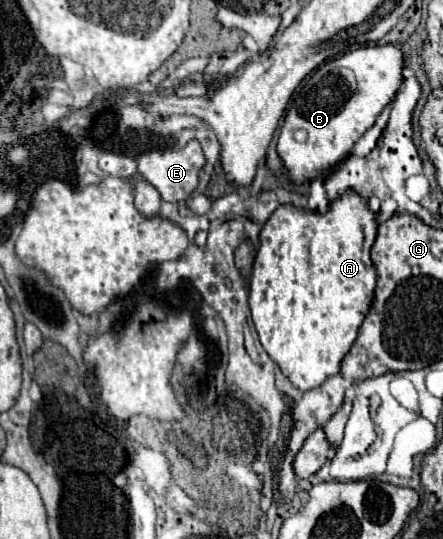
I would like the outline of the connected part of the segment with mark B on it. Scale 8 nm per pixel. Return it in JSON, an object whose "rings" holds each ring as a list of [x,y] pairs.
{"rings":[[[384,44],[384,46],[366,46],[366,48],[356,48],[350,50],[348,54],[324,62],[314,74],[312,78],[308,78],[300,90],[298,96],[294,96],[286,120],[282,124],[280,130],[280,138],[278,138],[278,154],[284,162],[284,168],[288,170],[288,176],[296,182],[302,184],[306,180],[314,180],[320,174],[328,174],[350,150],[352,146],[364,136],[364,132],[368,128],[374,126],[376,116],[384,110],[384,106],[394,98],[394,94],[398,92],[404,76],[406,62],[404,62],[404,52],[400,44]]]}

